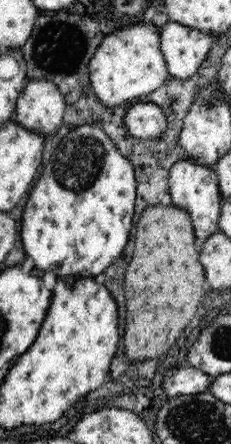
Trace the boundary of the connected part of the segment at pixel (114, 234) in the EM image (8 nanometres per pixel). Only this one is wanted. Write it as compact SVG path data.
M81 125L60 140L22 213L24 255L34 261L34 272L54 273L57 278L92 278L104 273L130 239L138 176L128 157L118 152L98 126Z

